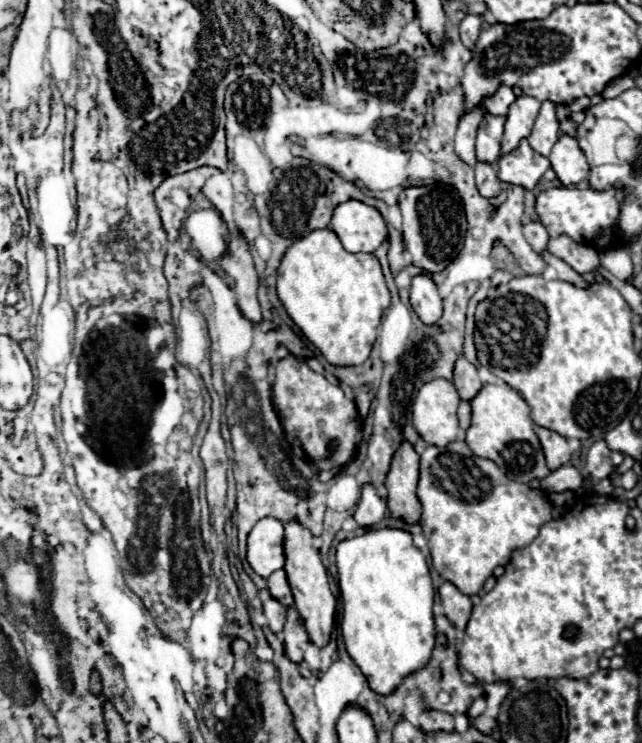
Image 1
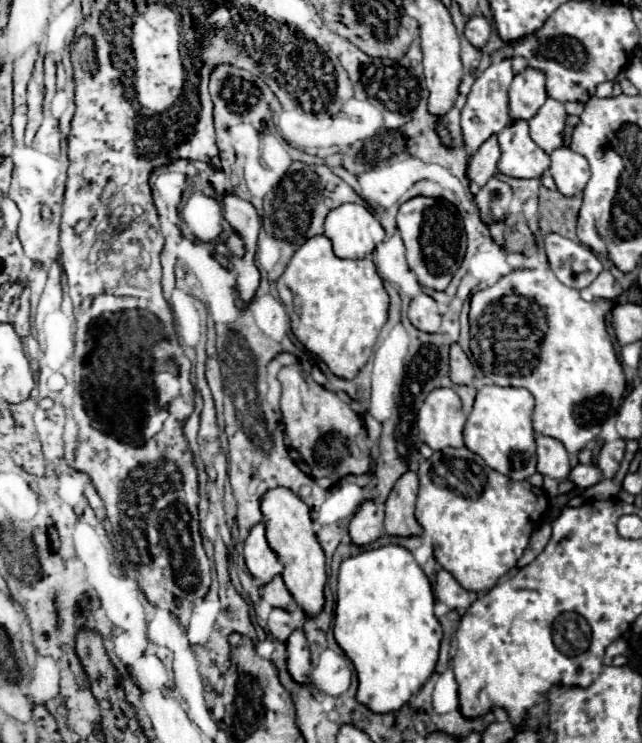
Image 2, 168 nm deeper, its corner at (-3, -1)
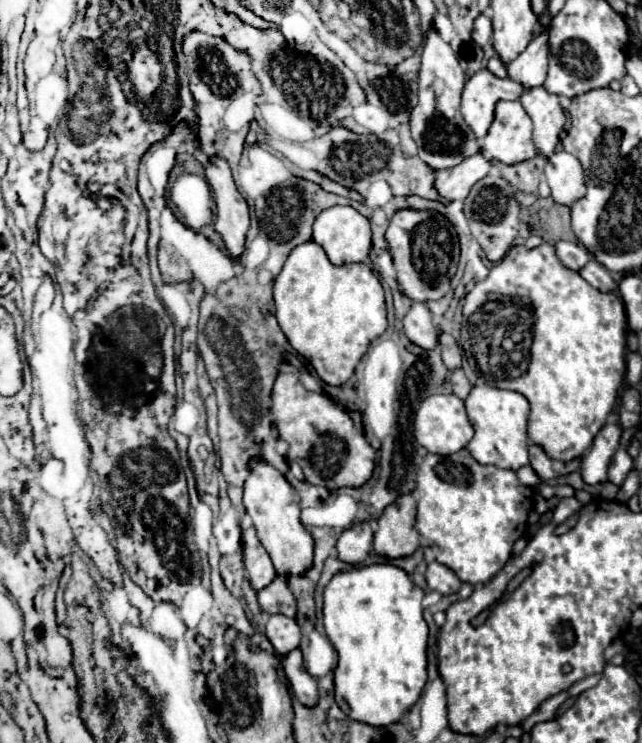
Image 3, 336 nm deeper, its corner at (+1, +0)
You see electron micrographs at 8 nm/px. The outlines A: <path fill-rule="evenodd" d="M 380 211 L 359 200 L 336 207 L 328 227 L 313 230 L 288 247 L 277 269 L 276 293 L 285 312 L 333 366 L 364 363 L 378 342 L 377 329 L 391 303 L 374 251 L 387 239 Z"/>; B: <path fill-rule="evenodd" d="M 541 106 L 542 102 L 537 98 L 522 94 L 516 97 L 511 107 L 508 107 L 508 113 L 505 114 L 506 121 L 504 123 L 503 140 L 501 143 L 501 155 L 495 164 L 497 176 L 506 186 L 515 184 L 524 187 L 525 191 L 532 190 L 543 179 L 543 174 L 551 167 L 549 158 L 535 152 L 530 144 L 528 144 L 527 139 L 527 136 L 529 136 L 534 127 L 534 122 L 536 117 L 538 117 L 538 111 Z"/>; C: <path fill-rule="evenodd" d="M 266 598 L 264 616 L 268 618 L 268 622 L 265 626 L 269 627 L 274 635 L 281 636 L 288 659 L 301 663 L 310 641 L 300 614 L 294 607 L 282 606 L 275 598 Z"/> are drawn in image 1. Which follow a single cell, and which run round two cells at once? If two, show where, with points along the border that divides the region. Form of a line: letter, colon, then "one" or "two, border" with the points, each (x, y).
A: two, border (329, 227), (347, 251), (372, 253)
B: two, border (526, 138), (524, 137), (513, 149), (501, 155)
C: two, border (287, 608), (284, 622), (280, 635)

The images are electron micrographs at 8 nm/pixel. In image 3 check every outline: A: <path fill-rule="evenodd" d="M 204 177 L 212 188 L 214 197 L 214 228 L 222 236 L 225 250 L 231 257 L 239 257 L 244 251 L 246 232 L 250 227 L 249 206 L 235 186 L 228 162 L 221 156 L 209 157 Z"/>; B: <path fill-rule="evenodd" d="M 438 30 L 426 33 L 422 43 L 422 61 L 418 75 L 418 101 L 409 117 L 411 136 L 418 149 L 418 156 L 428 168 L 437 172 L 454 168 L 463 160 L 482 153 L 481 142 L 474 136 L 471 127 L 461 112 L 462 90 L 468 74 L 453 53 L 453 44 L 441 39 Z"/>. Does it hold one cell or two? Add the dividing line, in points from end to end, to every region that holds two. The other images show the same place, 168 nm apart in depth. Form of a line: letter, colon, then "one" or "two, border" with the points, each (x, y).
A: one
B: one

